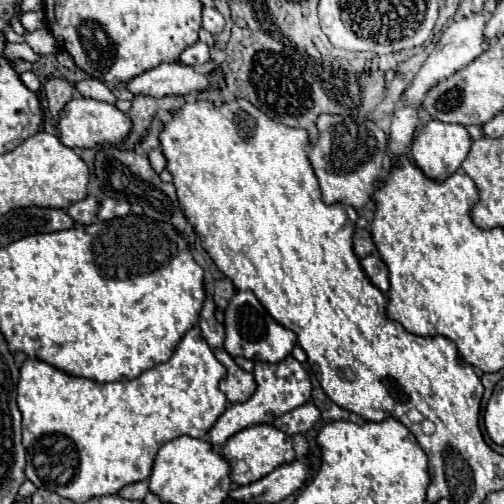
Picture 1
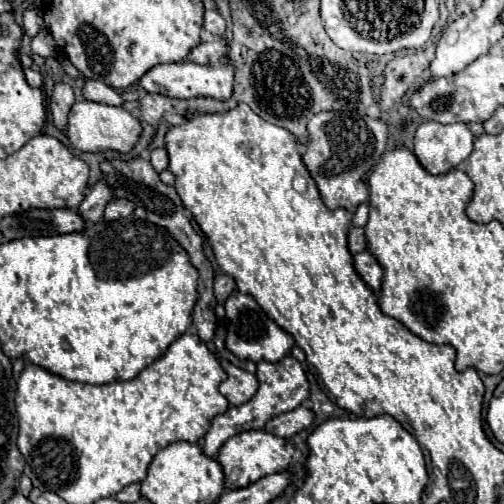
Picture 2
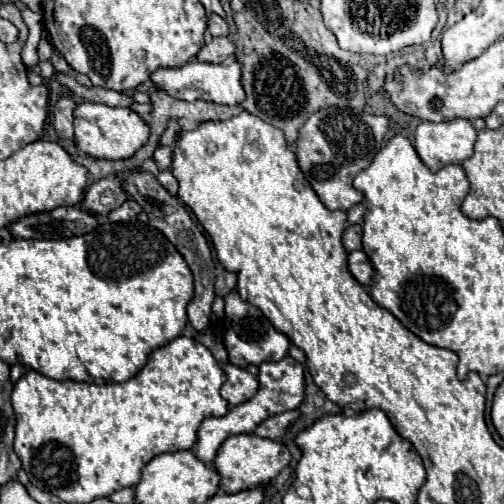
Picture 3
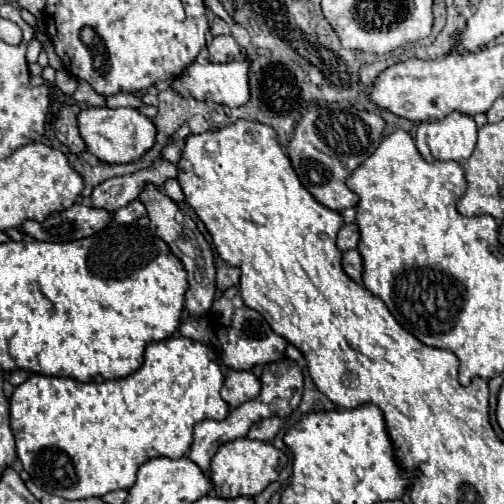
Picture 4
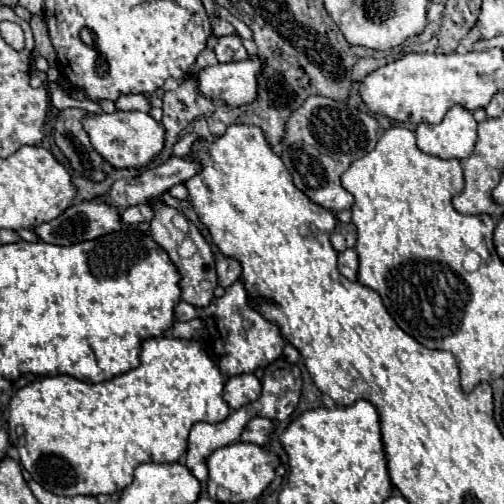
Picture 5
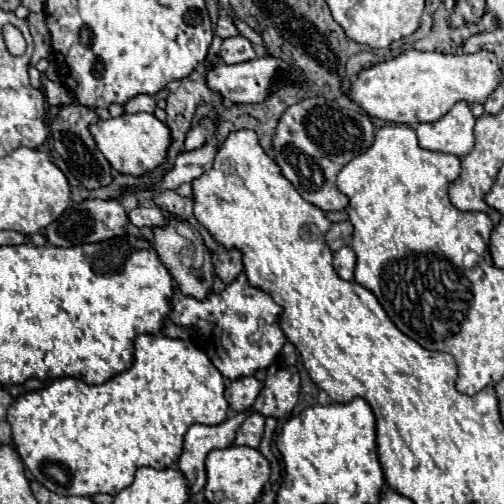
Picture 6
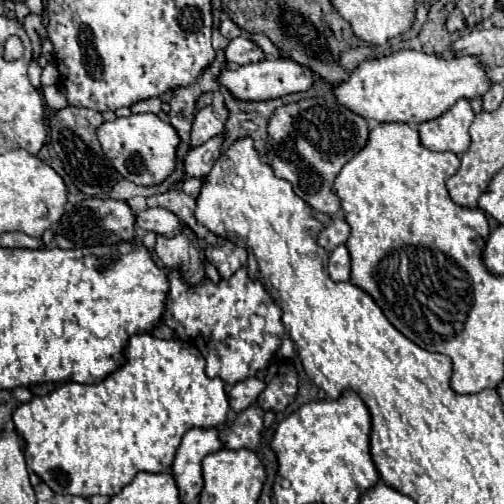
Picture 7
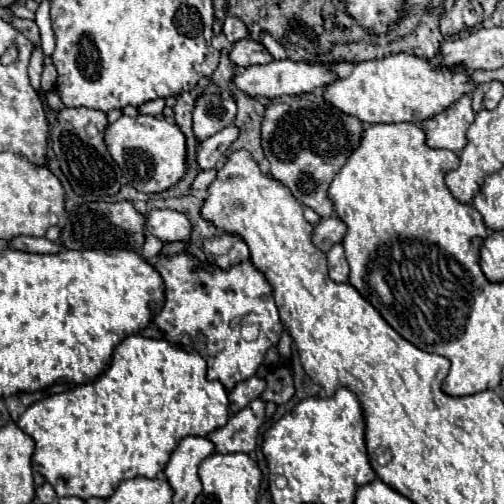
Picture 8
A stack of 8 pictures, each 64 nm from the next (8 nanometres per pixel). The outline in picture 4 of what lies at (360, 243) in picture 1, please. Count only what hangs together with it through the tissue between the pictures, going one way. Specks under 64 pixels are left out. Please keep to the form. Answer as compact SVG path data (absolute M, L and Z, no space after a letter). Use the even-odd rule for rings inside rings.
M344 224L338 232L338 240L336 240L336 246L340 252L346 252L346 250L352 250L358 246L358 240L360 240L360 234L358 234L358 226L354 224ZM354 228L356 228L356 234L354 234Z

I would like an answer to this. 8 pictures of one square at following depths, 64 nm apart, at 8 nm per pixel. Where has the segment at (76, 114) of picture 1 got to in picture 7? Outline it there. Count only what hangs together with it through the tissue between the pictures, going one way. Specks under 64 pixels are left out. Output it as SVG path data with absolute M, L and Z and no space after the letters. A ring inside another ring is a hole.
M132 114L128 118L104 122L98 128L98 140L114 168L126 180L138 186L162 184L176 170L176 150L180 146L180 136L170 122L160 120L156 114Z

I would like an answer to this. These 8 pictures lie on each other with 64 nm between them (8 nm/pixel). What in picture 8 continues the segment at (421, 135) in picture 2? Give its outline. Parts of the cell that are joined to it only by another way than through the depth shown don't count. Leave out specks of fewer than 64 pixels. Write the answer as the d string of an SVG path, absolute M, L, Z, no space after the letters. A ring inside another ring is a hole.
M462 96L452 102L444 112L422 122L422 130L426 132L426 140L432 148L448 148L452 152L460 152L466 146L466 132L474 122L472 98Z

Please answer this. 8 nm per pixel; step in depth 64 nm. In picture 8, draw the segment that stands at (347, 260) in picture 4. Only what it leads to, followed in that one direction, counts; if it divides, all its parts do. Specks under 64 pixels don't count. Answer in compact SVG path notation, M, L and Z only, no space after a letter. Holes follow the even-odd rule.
M334 244L328 252L328 270L330 270L330 278L334 282L348 282L348 262L342 250L342 244Z

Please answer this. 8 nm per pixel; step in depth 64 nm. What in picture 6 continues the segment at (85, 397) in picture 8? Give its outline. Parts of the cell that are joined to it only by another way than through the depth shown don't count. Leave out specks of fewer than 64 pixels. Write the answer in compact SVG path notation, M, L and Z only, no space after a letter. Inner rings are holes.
M140 334L134 340L134 364L128 370L112 376L110 380L106 380L98 386L90 386L90 384L86 384L78 378L54 380L44 390L28 392L26 396L20 396L18 400L14 400L14 404L8 410L8 422L12 424L14 446L20 454L20 458L24 460L26 468L50 492L64 494L64 496L94 496L94 494L112 494L114 496L114 494L118 494L120 490L124 490L126 486L132 484L134 472L140 466L150 466L150 468L156 468L156 470L170 468L182 452L182 440L184 440L184 434L188 432L188 428L192 424L222 424L228 418L226 412L228 412L228 402L224 398L224 378L220 376L220 372L216 368L212 368L212 362L204 354L204 350L200 350L194 342L186 342L186 340L178 340L178 338L174 340L174 338L166 338L162 334Z

